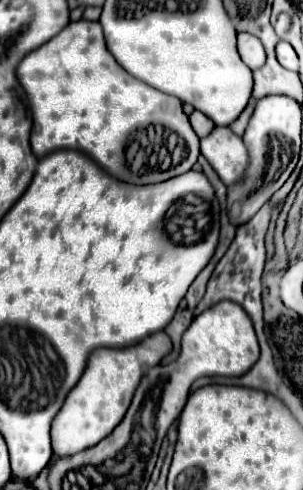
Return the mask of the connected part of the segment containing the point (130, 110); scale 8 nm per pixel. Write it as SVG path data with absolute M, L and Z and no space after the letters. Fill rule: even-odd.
M90 20L70 22L58 36L54 36L50 42L36 48L34 52L30 52L20 62L18 80L28 94L34 124L38 126L38 128L34 128L32 138L30 138L32 152L38 158L46 156L48 152L60 150L60 148L72 148L72 150L80 148L84 154L92 156L108 174L116 176L122 182L156 184L156 182L164 182L168 178L188 172L200 156L200 140L198 140L196 132L192 130L188 116L182 112L182 102L174 96L168 96L168 94L144 84L142 80L134 78L132 74L128 74L108 52L106 40L102 34L102 26L98 22L90 22ZM150 124L160 124L162 128L172 130L180 138L178 152L174 154L174 158L154 158L154 162L152 162L152 158L144 158L142 168L138 168L136 174L130 168L128 168L128 172L122 172L126 168L124 152L128 148L126 142L128 142L130 134L136 132L136 128L146 128Z

